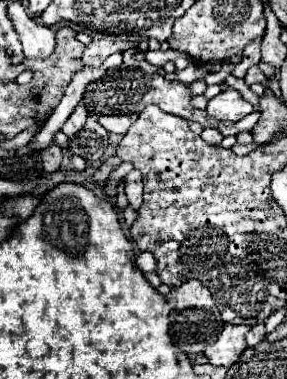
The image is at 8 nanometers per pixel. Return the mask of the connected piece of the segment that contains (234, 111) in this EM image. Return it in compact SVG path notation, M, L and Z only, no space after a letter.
M228 87L208 101L206 111L216 121L240 121L242 117L252 113L254 107L236 89Z

